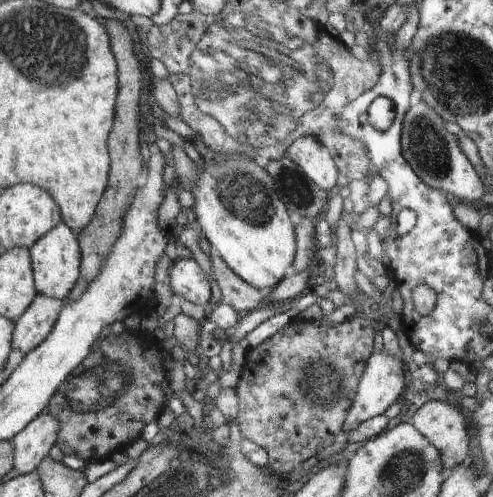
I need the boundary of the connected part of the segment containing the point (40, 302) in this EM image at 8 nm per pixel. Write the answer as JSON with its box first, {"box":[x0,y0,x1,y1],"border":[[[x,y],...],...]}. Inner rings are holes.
{"box":[12,293,62,354],"border":[[[36,293],[36,298],[28,305],[26,312],[15,321],[12,350],[28,354],[42,344],[52,332],[62,305],[61,300]]]}

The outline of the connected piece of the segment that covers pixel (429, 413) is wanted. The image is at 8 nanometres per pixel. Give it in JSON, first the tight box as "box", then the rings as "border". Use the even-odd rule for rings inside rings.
{"box":[412,400,468,472],"border":[[[432,400],[415,414],[412,425],[436,447],[447,472],[468,456],[468,426],[462,412],[446,400]]]}

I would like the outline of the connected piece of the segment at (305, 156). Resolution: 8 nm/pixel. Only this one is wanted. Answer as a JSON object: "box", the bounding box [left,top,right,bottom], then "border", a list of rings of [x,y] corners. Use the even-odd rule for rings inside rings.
{"box":[286,136,338,192],"border":[[[302,136],[287,148],[286,155],[322,190],[334,192],[338,168],[326,147],[314,136]]]}

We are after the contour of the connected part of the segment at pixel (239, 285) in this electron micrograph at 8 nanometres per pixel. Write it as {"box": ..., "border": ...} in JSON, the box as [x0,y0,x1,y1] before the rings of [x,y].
{"box":[209,256,265,316],"border":[[[210,256],[209,258],[212,263],[212,278],[220,287],[222,302],[233,306],[242,316],[250,313],[260,304],[265,295],[264,291],[258,290],[242,278],[238,278],[220,256]]]}

